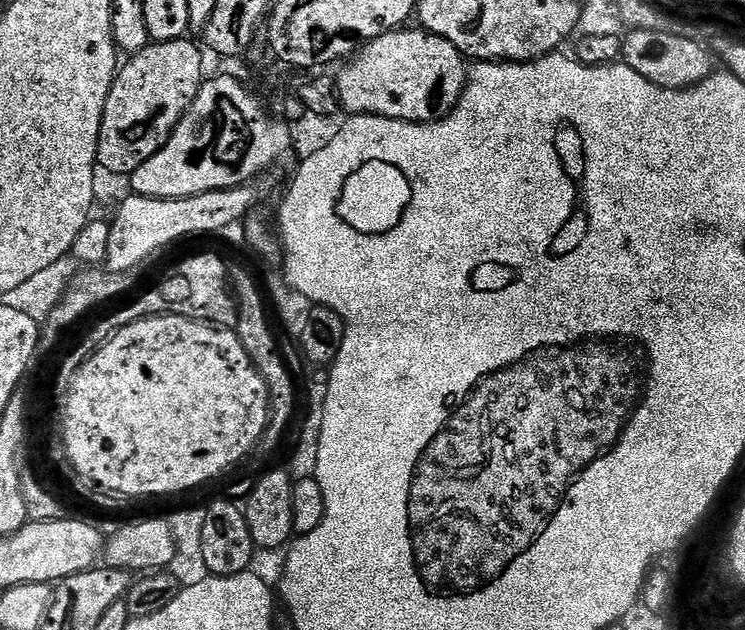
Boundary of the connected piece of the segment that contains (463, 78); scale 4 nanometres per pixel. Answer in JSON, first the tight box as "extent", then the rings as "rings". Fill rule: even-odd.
{"extent":[335,26,469,124],"rings":[[[405,26],[367,41],[344,66],[335,77],[339,107],[344,112],[409,120],[412,124],[432,124],[448,117],[462,98],[469,74],[465,57],[453,44],[416,26]]]}

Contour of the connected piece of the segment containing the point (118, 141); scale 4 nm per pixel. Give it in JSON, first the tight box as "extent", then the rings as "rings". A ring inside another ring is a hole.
{"extent":[97,39,204,177],"rings":[[[191,39],[171,40],[161,44],[152,42],[141,52],[129,55],[128,60],[119,65],[116,77],[112,83],[110,94],[106,98],[106,110],[102,114],[102,130],[98,142],[97,165],[116,176],[131,177],[142,162],[146,162],[172,136],[180,119],[188,112],[188,107],[194,102],[198,90],[203,86],[204,56],[199,43],[191,44]]]}

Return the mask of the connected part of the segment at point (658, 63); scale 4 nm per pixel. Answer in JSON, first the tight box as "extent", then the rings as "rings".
{"extent":[622,29,714,88],"rings":[[[638,29],[629,31],[623,37],[622,60],[660,88],[692,88],[701,84],[714,71],[713,53],[709,49],[708,53],[706,49],[703,43],[691,41],[690,38]]]}

